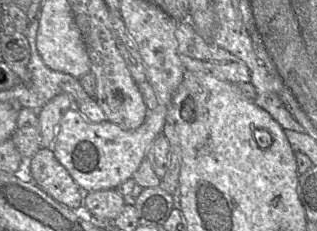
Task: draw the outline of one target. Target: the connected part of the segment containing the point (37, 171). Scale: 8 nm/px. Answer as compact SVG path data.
M41 147L31 157L30 168L32 181L56 201L73 210L83 204L83 197L88 191L75 183L51 148Z

